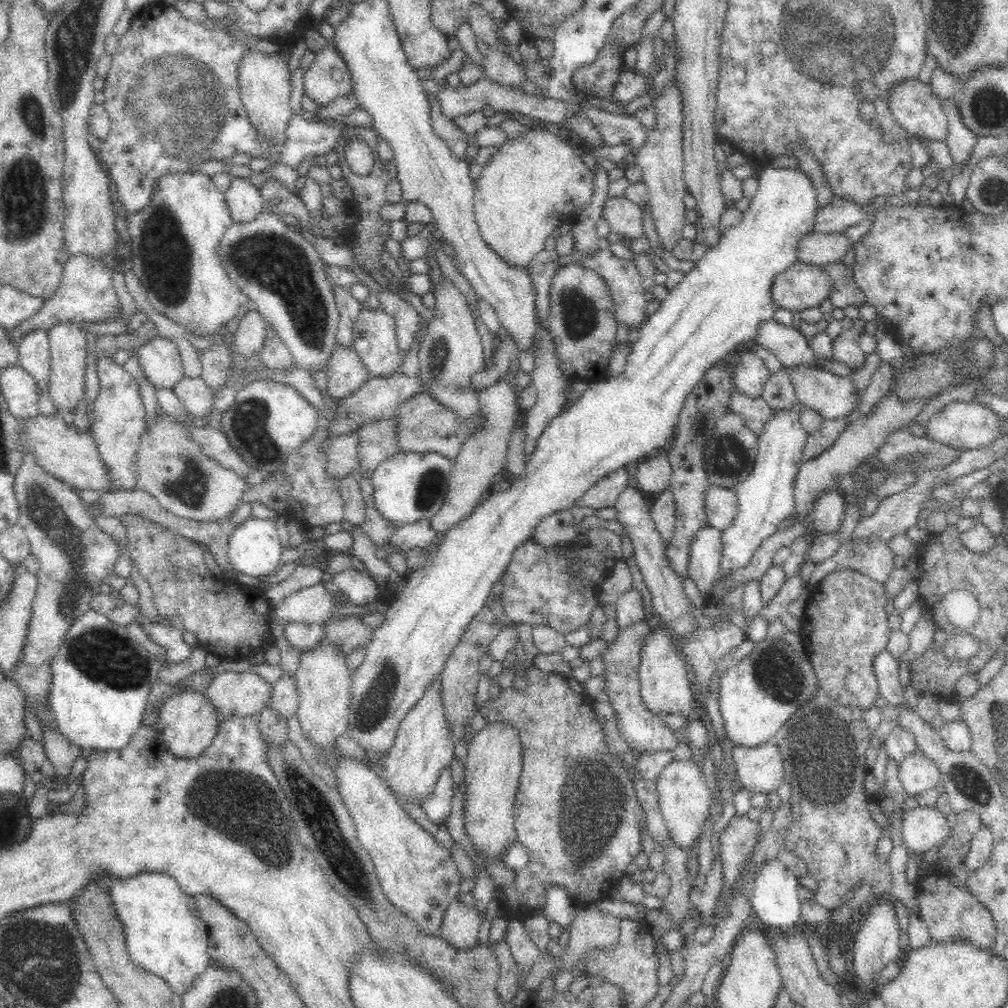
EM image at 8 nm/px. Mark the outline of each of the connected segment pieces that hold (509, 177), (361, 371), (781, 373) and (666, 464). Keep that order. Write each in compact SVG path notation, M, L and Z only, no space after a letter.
M534 126L529 131L520 133L518 138L513 140L506 140L506 142L492 155L492 158L483 166L482 171L475 180L475 192L474 192L474 212L476 217L476 223L480 229L482 239L486 241L488 247L494 250L498 256L502 257L506 263L514 266L525 267L530 259L538 254L541 250L544 250L544 242L552 232L557 223L569 222L572 223L589 205L593 200L593 172L588 169L588 166L584 164L580 155L575 154L574 150L567 141L563 141L560 137L557 137L553 130L549 126Z
M338 343L331 350L324 373L324 393L339 401L357 392L370 377L354 347L344 347Z
M782 367L782 370L780 369L768 378L768 383L761 398L773 412L776 410L789 410L798 404L794 387L785 367Z
M666 452L655 454L640 462L636 472L637 488L655 497L669 488L671 474L672 466Z

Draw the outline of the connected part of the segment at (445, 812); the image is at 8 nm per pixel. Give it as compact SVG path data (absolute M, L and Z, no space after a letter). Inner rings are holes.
M444 768L440 772L438 784L428 800L422 802L421 810L426 815L426 819L435 825L446 825L450 809L452 808L452 796L454 796L454 781L450 774L451 769Z

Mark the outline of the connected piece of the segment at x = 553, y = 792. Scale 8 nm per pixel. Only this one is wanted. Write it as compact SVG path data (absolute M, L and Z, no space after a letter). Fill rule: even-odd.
M531 666L526 672L526 681L526 688L524 688L524 690L518 691L514 689L514 687L501 689L501 693L497 698L488 699L479 709L479 712L487 723L501 720L501 722L505 722L505 724L515 726L521 746L522 770L519 776L517 795L515 796L514 829L516 829L517 840L526 848L528 863L523 869L516 872L517 878L512 884L497 889L503 893L505 900L502 901L502 906L500 906L502 912L500 912L500 916L496 918L504 918L504 920L506 920L507 936L510 920L520 920L520 922L524 924L526 919L532 918L532 914L534 914L536 910L544 909L546 894L552 886L564 886L564 888L568 890L571 898L582 898L582 894L584 894L584 900L588 898L588 900L596 903L598 896L600 896L600 892L602 892L602 890L608 890L610 886L616 886L618 882L621 882L626 874L627 866L633 862L634 858L636 858L640 852L643 852L640 836L642 836L644 826L647 826L646 815L637 799L635 786L632 785L632 779L628 777L624 771L624 767L620 765L616 757L610 753L606 743L607 739L604 738L605 734L603 733L603 728L601 727L600 721L595 716L594 710L592 710L592 708L584 708L582 696L580 696L580 694L574 694L574 691L572 691L568 685L568 680L560 675L546 673L543 672L542 669L539 670L535 668L535 666Z

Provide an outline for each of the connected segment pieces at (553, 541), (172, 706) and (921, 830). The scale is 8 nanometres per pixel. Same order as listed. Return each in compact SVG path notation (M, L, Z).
M564 509L542 518L534 528L531 541L544 547L559 546L572 542L578 536L577 525L570 509Z
M187 690L167 699L159 710L157 725L153 725L157 740L177 757L197 757L214 742L220 727L220 715L202 691Z
M935 806L915 807L903 814L901 834L909 852L922 854L942 845L952 828Z

